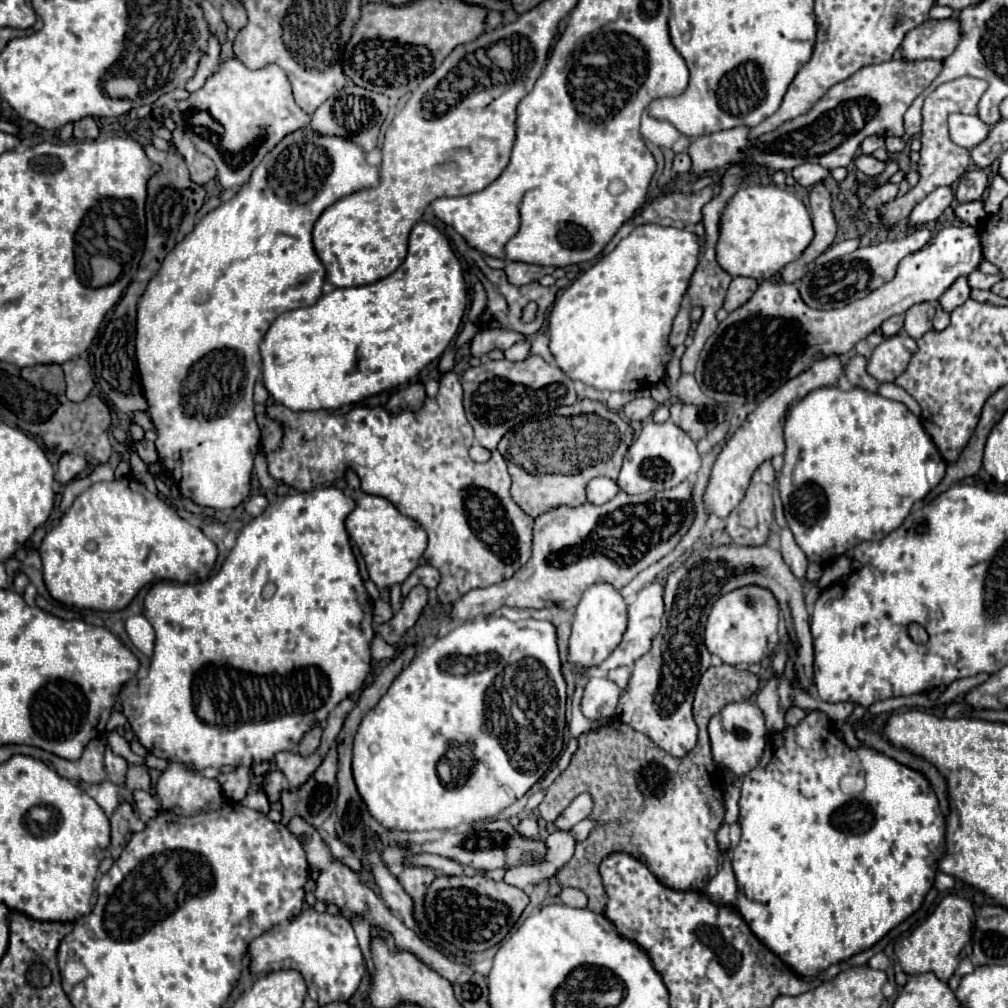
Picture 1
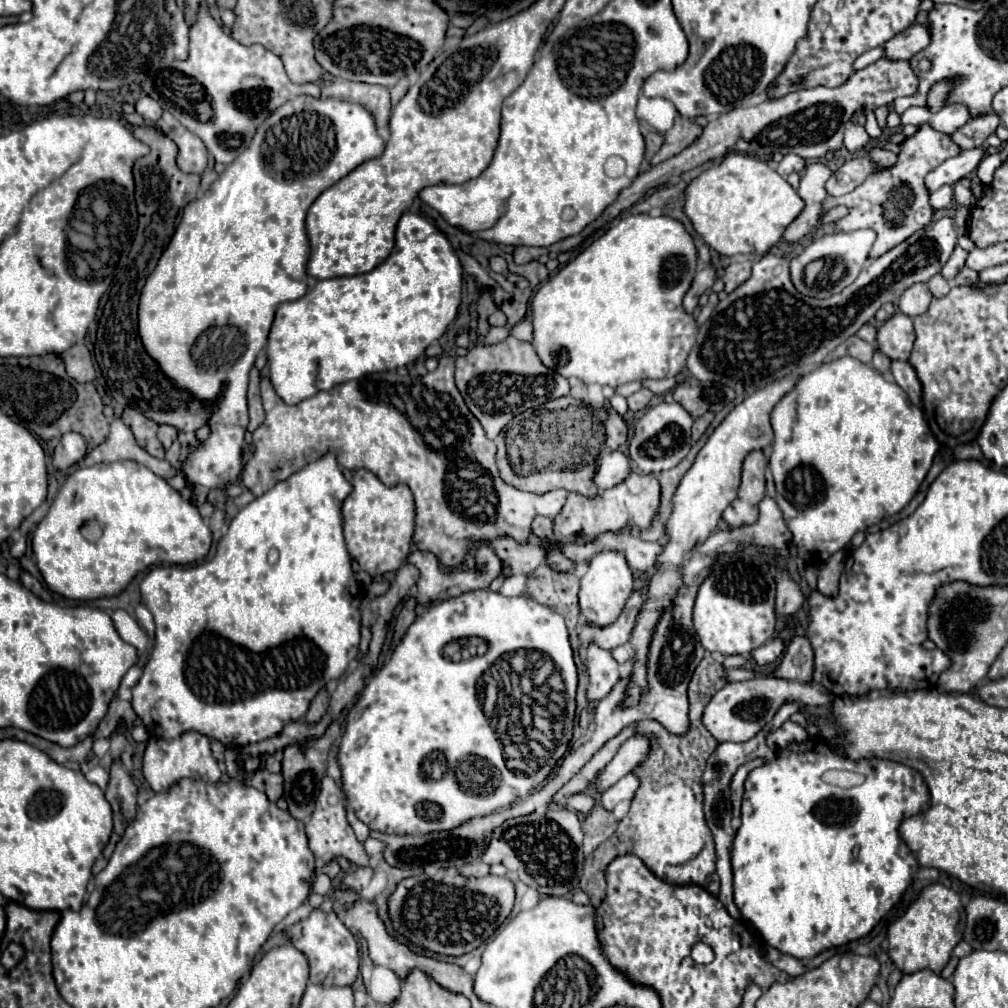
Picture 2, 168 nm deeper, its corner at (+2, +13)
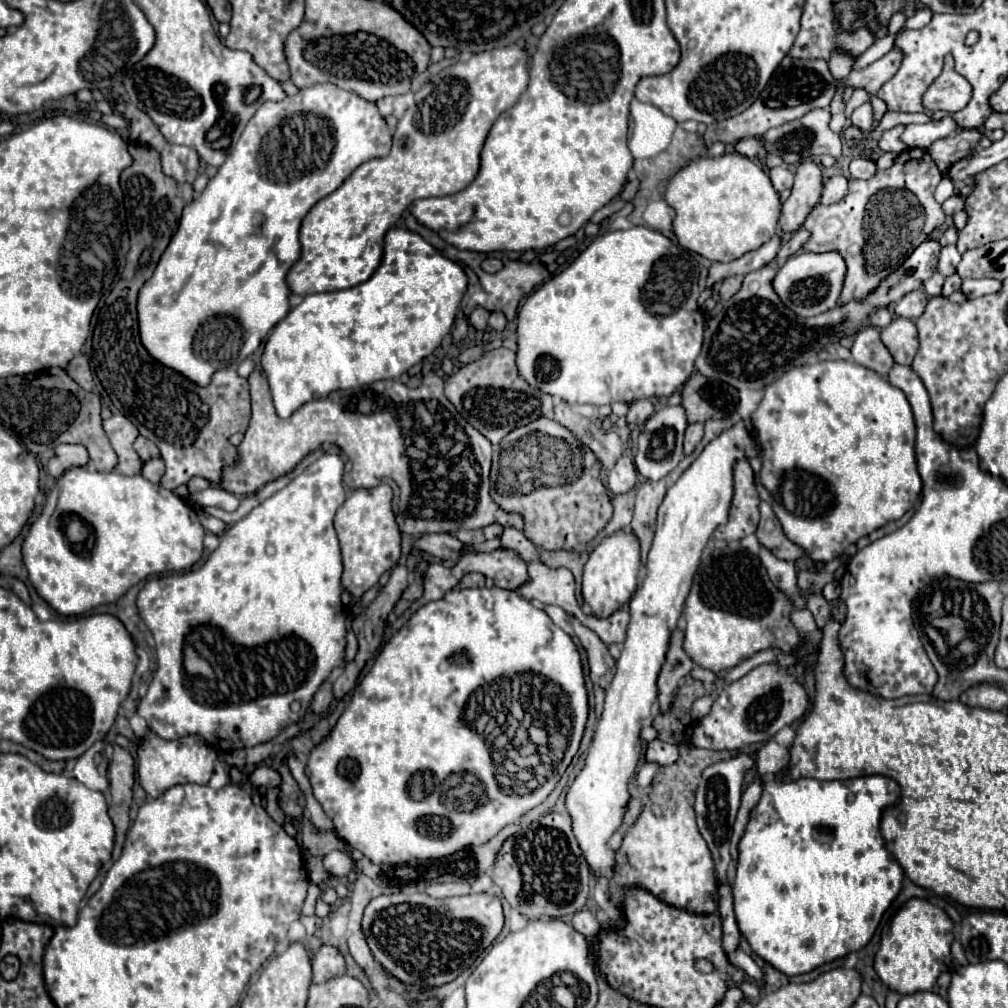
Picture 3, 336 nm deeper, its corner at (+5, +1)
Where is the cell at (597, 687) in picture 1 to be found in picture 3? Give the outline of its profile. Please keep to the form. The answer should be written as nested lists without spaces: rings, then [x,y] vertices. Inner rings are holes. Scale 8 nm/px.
[[[567,614],[567,622],[571,624],[575,636],[579,638],[581,646],[583,646],[585,652],[587,652],[593,684],[595,684],[595,686],[601,686],[601,688],[607,688],[609,682],[611,682],[613,676],[615,676],[615,660],[613,660],[613,656],[609,654],[607,646],[601,642],[601,638],[599,638],[593,630],[585,628],[575,616]]]

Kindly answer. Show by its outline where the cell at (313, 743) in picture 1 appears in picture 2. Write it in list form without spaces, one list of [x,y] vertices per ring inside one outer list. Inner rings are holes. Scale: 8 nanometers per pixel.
[[[320,690],[318,696],[312,700],[308,712],[306,712],[306,722],[316,724],[316,720],[320,720],[324,716],[326,708],[328,708],[328,694],[326,694],[326,690]]]

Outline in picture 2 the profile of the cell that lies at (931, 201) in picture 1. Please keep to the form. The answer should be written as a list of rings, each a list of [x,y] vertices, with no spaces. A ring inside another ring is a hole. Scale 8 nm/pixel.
[[[974,148],[974,150],[964,150],[960,156],[950,158],[946,162],[942,162],[938,168],[934,168],[928,176],[926,176],[926,190],[928,192],[936,192],[940,186],[944,184],[956,184],[958,180],[966,178],[972,174],[972,170],[978,166],[978,162],[982,160],[984,150],[982,148]]]

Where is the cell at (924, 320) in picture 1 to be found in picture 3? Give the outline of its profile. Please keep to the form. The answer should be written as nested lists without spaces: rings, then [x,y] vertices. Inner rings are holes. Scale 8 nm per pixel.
[[[913,290],[909,294],[905,294],[897,304],[895,304],[895,314],[903,316],[903,318],[911,318],[917,320],[923,310],[927,306],[927,296],[923,290]]]

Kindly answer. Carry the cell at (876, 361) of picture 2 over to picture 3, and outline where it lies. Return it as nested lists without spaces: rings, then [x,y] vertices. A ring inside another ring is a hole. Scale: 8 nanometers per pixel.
[[[865,326],[857,332],[855,342],[851,346],[851,356],[857,364],[875,370],[883,378],[889,374],[889,370],[895,364],[891,352],[885,348],[885,344],[879,338],[879,328],[875,326]]]

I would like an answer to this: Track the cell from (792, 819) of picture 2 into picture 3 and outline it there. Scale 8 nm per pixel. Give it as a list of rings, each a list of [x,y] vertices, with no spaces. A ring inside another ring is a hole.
[[[861,776],[833,782],[813,778],[801,778],[789,784],[779,780],[765,782],[761,800],[753,808],[739,842],[737,876],[731,884],[739,930],[755,954],[775,970],[797,976],[843,958],[871,940],[883,912],[901,890],[901,866],[885,848],[879,832],[883,808],[899,800],[901,788],[887,776]]]

